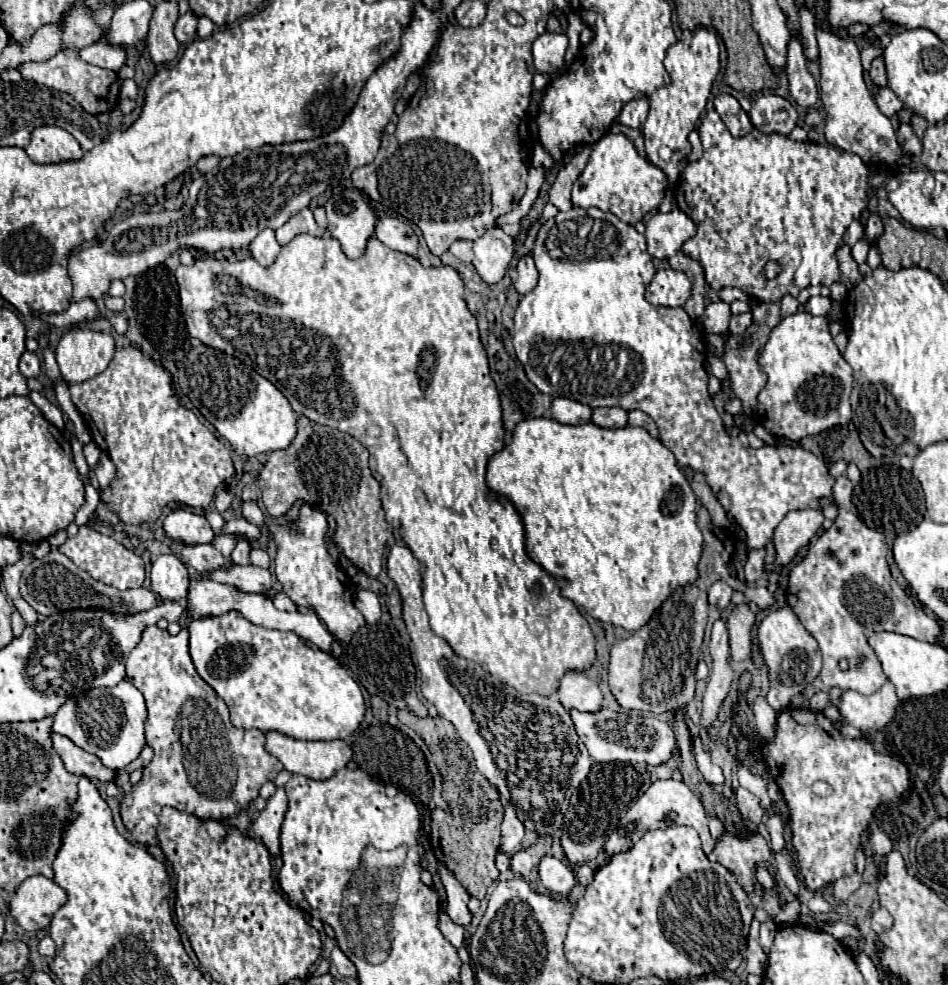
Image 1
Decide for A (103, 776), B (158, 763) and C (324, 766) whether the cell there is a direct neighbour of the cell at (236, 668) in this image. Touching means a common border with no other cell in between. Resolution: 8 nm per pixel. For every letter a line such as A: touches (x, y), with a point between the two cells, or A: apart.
A: apart
B: touches (215, 690)
C: touches (305, 739)

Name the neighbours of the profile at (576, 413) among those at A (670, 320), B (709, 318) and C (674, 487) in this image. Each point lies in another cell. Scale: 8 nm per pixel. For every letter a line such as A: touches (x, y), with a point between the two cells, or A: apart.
A: touches (575, 400)
B: apart
C: touches (567, 424)

